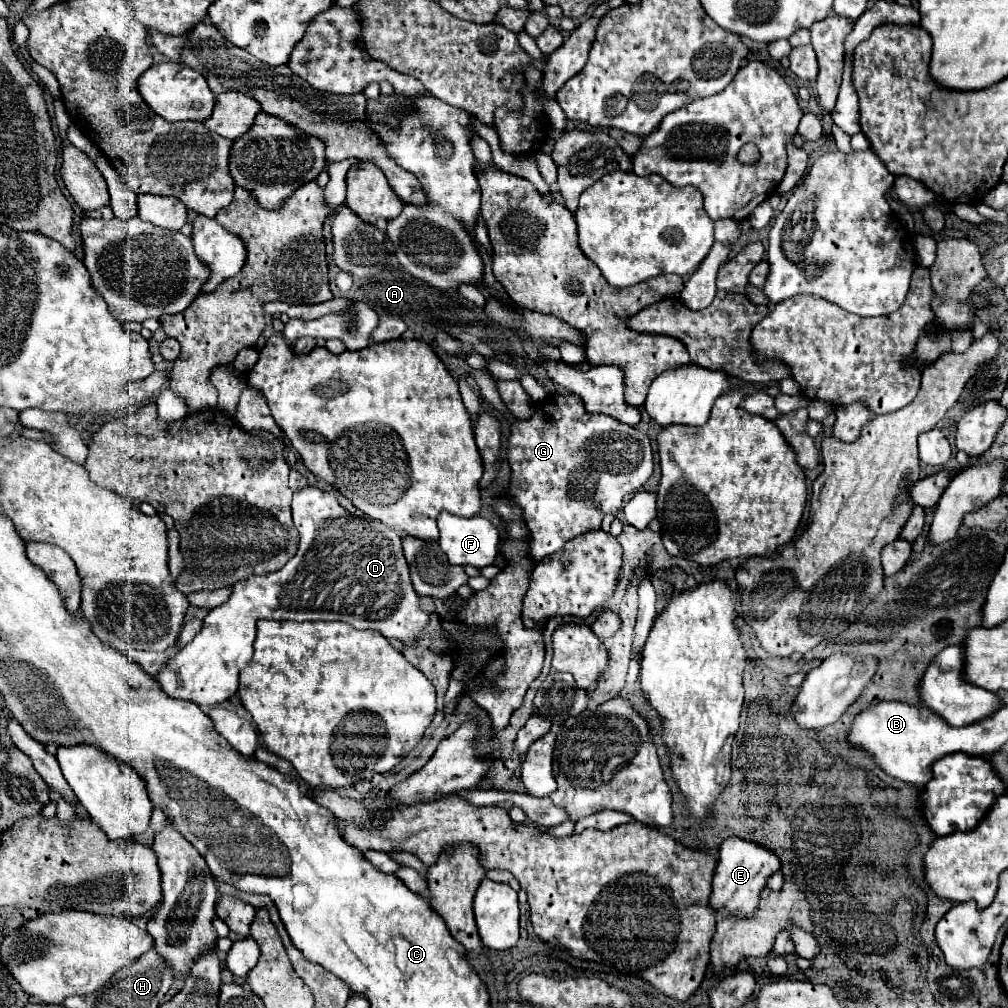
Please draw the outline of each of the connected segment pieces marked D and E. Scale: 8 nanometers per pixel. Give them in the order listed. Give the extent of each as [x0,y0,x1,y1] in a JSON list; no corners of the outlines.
[[156,487,430,707],[712,837,782,915]]

